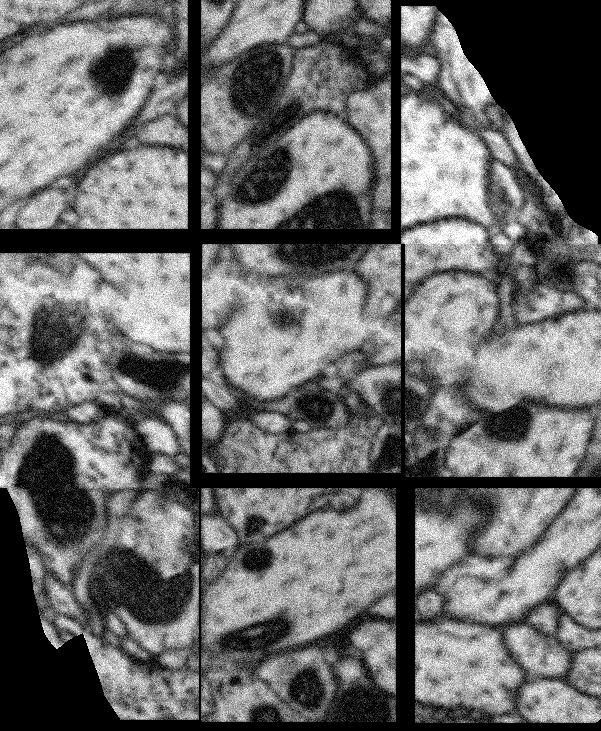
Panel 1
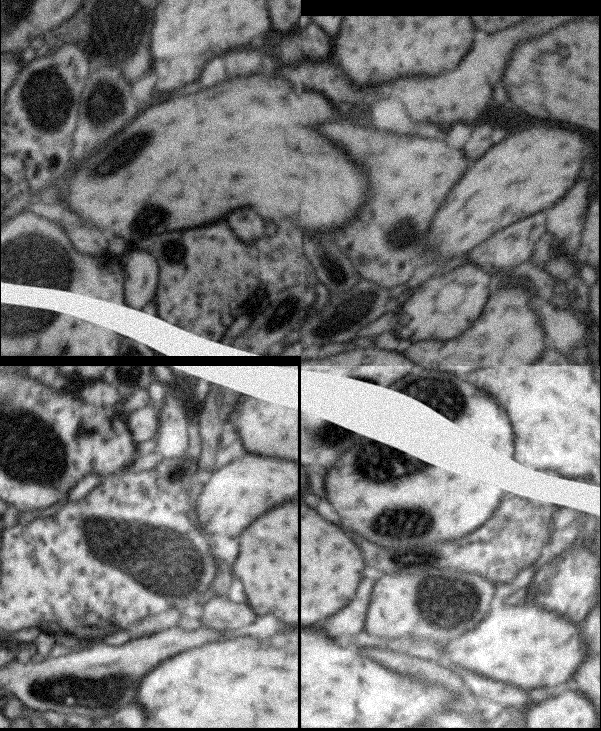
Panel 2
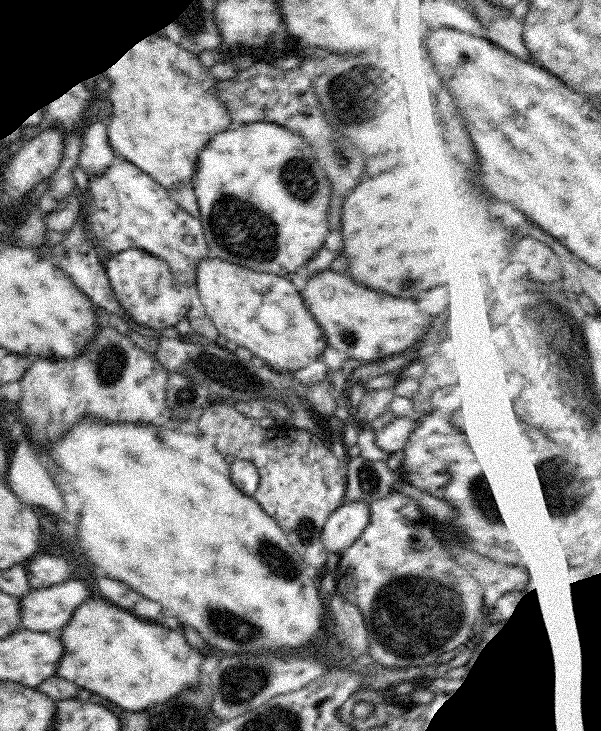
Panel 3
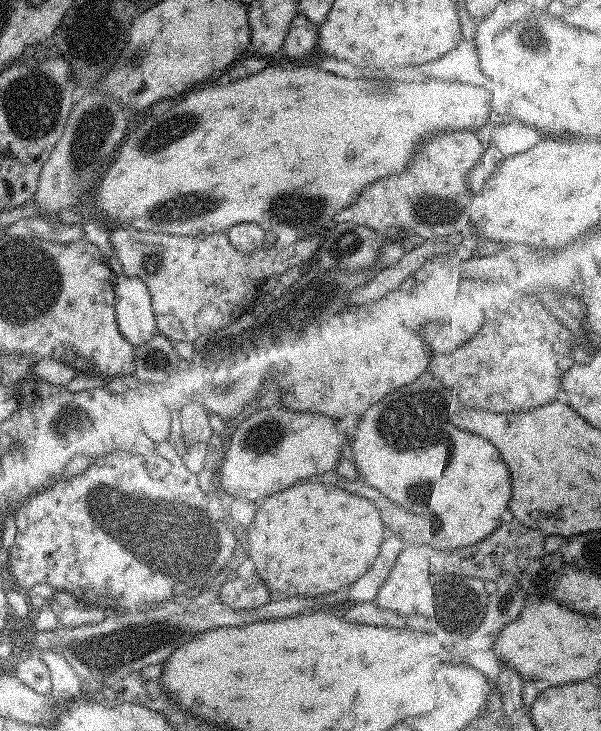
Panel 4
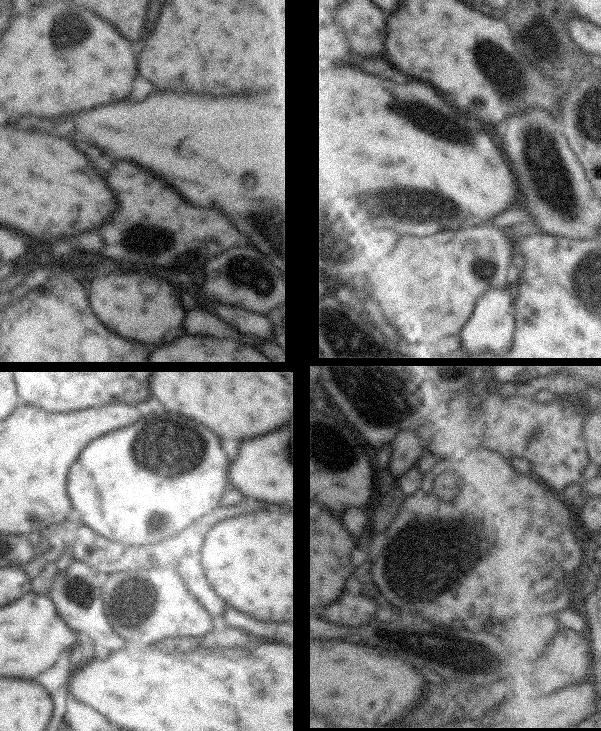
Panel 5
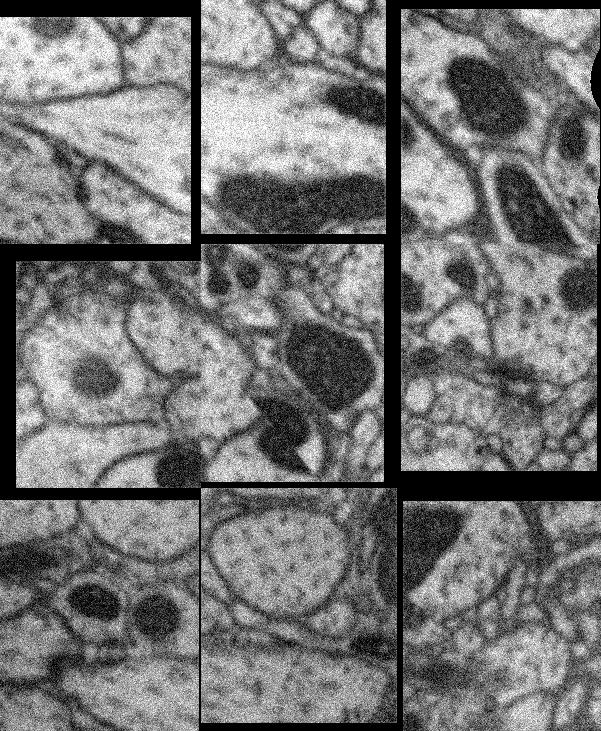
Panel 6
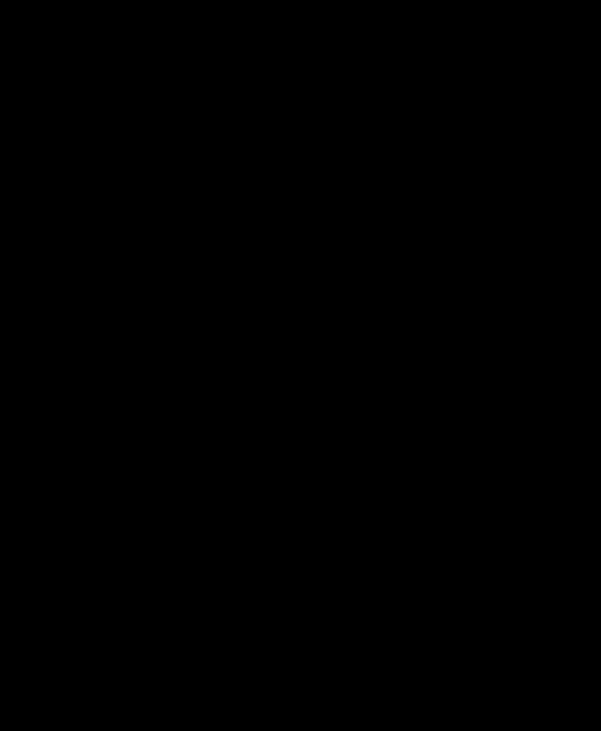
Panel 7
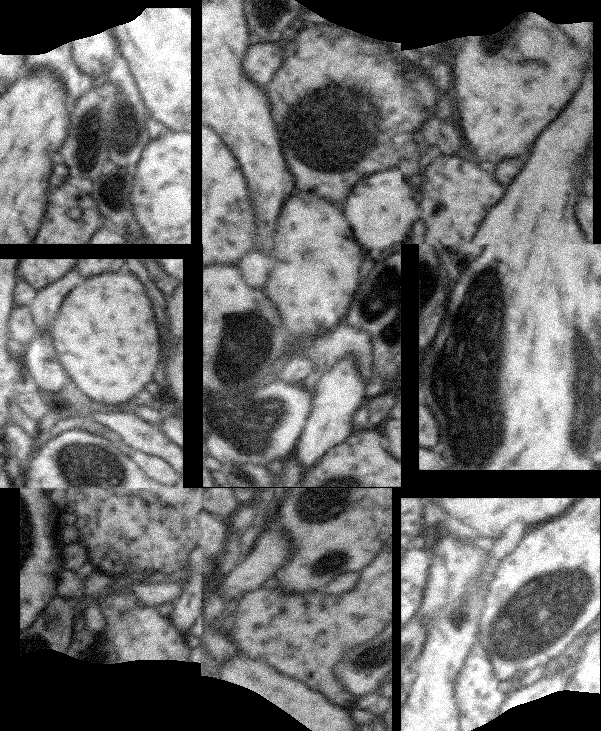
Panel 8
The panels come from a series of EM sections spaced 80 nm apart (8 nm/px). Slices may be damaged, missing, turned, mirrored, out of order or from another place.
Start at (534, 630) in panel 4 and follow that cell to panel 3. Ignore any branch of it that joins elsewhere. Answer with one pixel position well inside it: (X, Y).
(332, 6)

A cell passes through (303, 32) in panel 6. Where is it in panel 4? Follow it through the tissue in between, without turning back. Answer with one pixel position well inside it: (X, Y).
(303, 37)

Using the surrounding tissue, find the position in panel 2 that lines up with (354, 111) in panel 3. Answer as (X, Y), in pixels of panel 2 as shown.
(436, 589)

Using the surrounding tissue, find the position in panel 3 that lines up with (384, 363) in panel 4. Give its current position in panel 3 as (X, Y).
(224, 284)

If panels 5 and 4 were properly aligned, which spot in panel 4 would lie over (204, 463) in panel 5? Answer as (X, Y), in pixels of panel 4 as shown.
(384, 437)

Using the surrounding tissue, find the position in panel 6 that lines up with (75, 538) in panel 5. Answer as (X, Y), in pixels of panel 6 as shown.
(92, 550)

